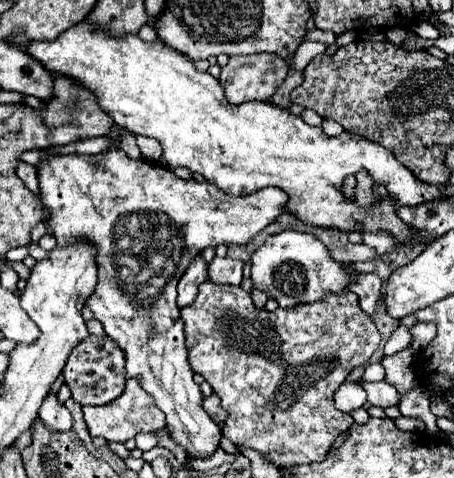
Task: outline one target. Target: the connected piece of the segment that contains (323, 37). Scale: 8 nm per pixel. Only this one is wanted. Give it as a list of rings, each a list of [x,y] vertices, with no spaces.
[[[308,30],[304,40],[314,40],[314,42],[324,42],[324,44],[334,44],[336,34],[326,32],[326,30]]]

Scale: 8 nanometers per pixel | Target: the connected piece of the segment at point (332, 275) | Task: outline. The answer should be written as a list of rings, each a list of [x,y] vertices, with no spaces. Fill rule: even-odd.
[[[286,230],[268,236],[262,248],[252,254],[252,282],[258,290],[274,298],[282,308],[292,308],[300,302],[316,302],[326,292],[346,290],[350,274],[346,274],[342,264],[330,258],[328,248],[318,238],[306,232]]]

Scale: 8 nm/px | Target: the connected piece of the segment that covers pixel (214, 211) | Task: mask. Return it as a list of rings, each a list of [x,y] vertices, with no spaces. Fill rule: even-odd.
[[[104,150],[92,156],[86,154],[50,154],[40,158],[36,164],[40,198],[50,210],[48,228],[56,238],[58,246],[70,246],[76,240],[88,240],[96,248],[98,284],[86,306],[94,318],[104,326],[106,334],[124,350],[128,378],[142,376],[142,388],[156,400],[156,406],[166,414],[166,428],[170,436],[184,446],[194,458],[208,458],[220,446],[220,428],[202,410],[202,394],[198,384],[192,380],[194,372],[186,360],[186,336],[176,304],[176,284],[186,272],[188,264],[208,246],[220,244],[246,244],[262,228],[276,220],[284,212],[288,196],[278,188],[262,188],[248,196],[230,196],[210,182],[180,180],[172,170],[162,164],[144,162],[144,158],[132,160],[122,150]],[[160,256],[158,274],[144,284],[134,284],[134,276],[142,266],[150,266]]]

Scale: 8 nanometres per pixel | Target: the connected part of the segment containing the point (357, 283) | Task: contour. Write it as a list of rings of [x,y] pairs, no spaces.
[[[356,274],[350,282],[350,290],[354,294],[358,294],[359,306],[368,316],[374,314],[376,304],[382,298],[381,287],[382,281],[376,274],[370,274],[370,280],[366,280],[366,274]]]

